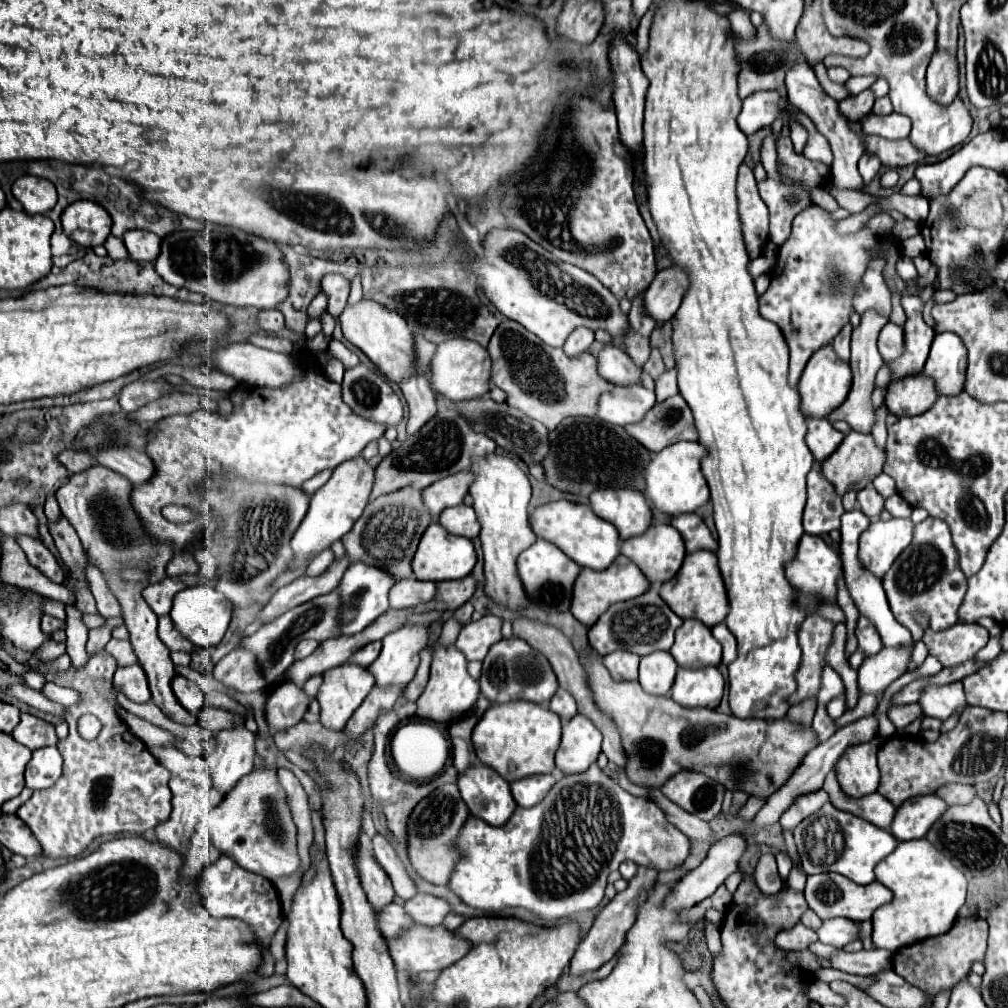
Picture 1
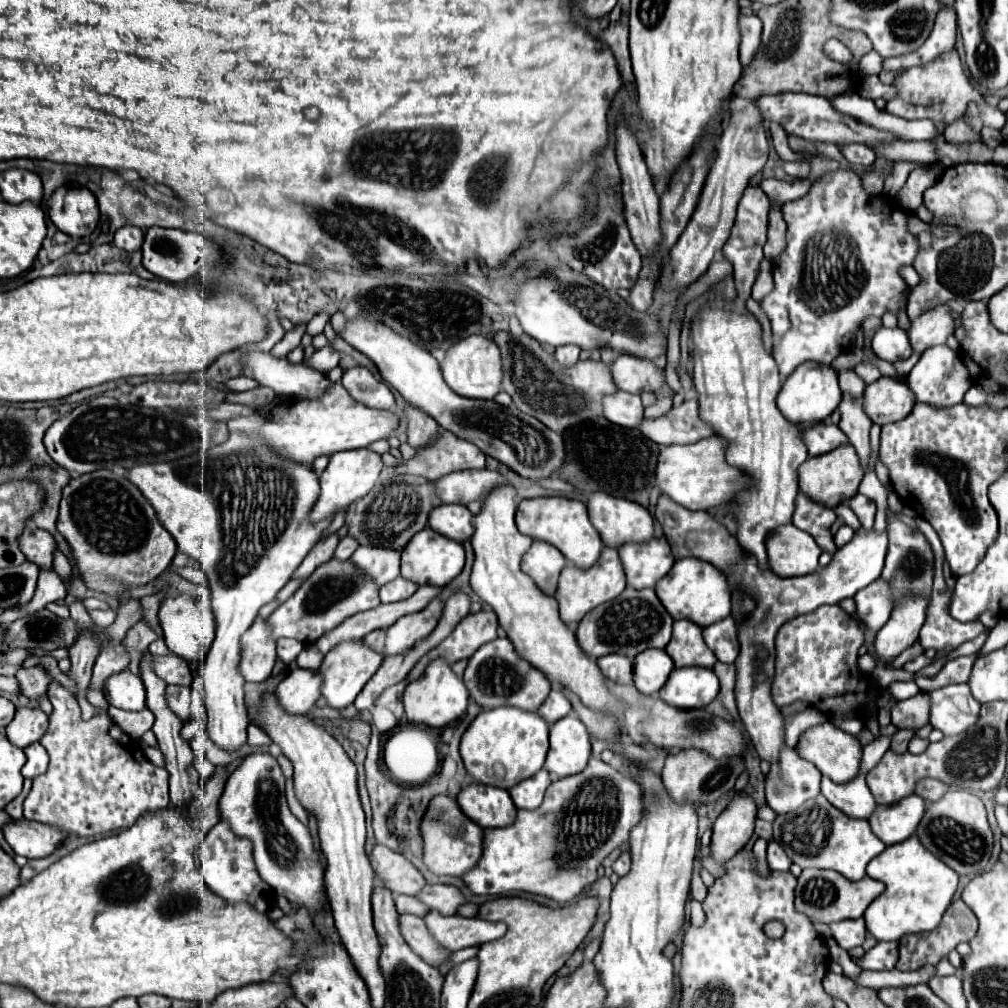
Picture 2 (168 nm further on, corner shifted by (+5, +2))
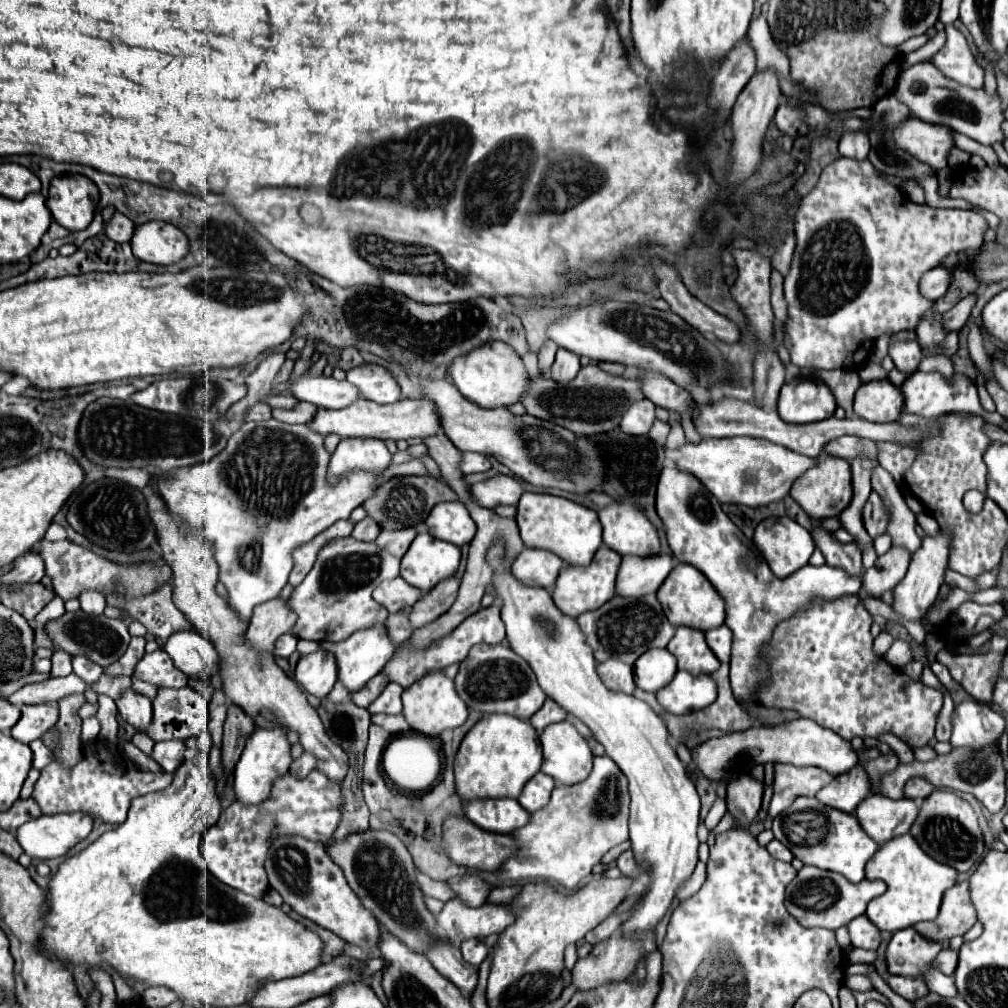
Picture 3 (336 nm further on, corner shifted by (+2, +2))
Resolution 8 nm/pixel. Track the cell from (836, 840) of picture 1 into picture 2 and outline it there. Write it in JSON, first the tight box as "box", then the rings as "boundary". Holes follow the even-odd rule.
{"box":[774,795,886,881],"boundary":[[[824,795],[806,801],[790,815],[778,815],[774,821],[774,839],[802,869],[834,869],[850,881],[860,881],[866,877],[866,865],[886,849],[886,845],[872,833],[868,821],[844,815],[840,809],[830,805]]]}

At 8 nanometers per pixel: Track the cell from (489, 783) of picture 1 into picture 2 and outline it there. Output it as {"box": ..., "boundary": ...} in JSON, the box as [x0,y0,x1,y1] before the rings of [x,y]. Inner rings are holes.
{"box":[458,781,516,829],"boundary":[[[476,781],[458,793],[458,805],[482,829],[508,827],[516,819],[516,807],[506,789]]]}

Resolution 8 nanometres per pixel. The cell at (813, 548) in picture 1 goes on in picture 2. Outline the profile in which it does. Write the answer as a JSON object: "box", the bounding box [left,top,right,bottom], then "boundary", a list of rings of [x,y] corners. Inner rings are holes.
{"box":[766,525,822,577],"boundary":[[[794,525],[774,529],[766,539],[770,569],[780,577],[800,577],[818,569],[822,549],[812,535]]]}

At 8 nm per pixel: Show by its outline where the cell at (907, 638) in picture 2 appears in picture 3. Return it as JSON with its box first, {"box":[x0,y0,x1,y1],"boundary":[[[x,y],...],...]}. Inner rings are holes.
{"box":[893,529,951,619],"boundary":[[[939,529],[937,535],[925,535],[921,539],[921,549],[917,549],[917,553],[911,555],[911,565],[907,575],[901,579],[901,585],[895,587],[895,603],[893,609],[897,613],[901,613],[907,619],[923,619],[925,611],[933,605],[933,601],[937,599],[939,587],[943,585],[943,575],[947,569],[947,561],[949,561],[949,547],[951,547],[951,537]]]}

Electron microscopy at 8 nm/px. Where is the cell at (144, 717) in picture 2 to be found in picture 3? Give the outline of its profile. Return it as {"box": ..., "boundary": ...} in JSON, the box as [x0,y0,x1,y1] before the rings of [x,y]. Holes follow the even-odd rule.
{"box":[147,687,209,741],"boundary":[[[191,687],[159,689],[153,701],[153,721],[147,729],[153,741],[197,737],[209,723],[207,701]]]}

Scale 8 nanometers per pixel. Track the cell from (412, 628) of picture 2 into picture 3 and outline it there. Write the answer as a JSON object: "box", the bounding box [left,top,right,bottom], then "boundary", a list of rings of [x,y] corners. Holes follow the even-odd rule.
{"box":[409,575,459,627],"boundary":[[[453,575],[441,581],[437,587],[433,587],[429,593],[425,593],[417,601],[417,605],[411,607],[409,617],[411,617],[413,627],[423,627],[435,621],[445,611],[449,611],[449,607],[455,603],[457,591],[459,591],[459,579]]]}

